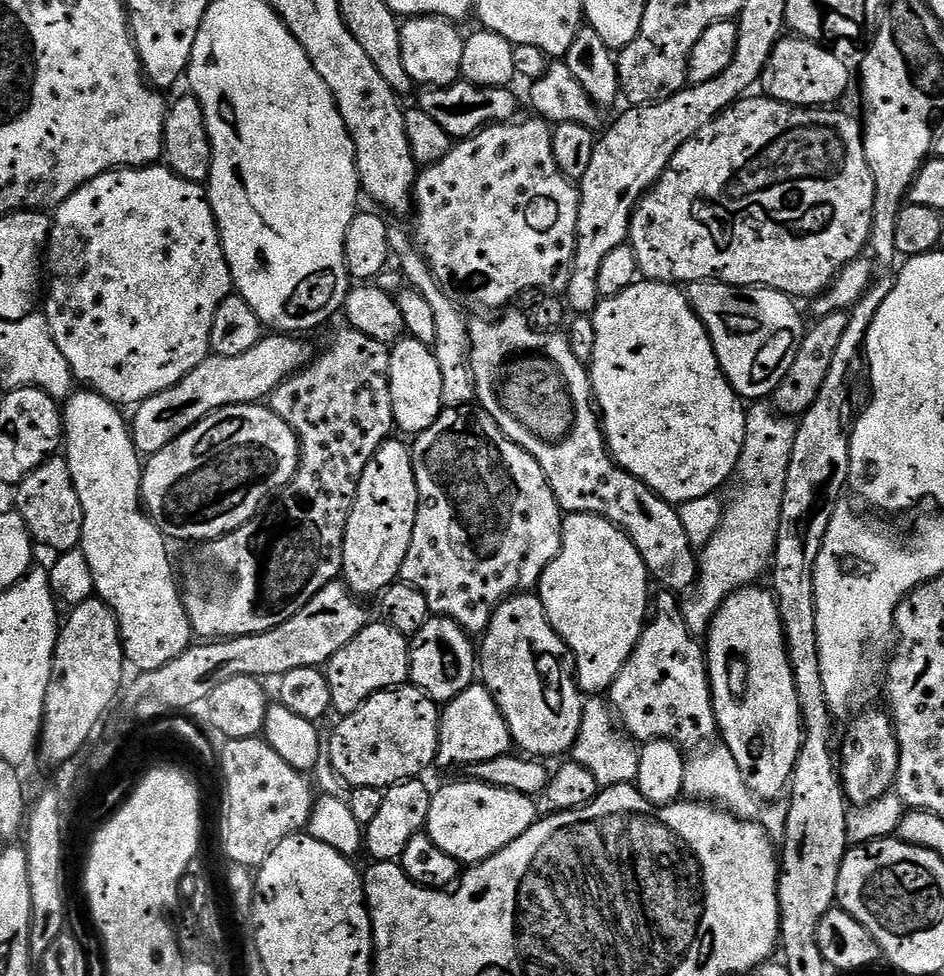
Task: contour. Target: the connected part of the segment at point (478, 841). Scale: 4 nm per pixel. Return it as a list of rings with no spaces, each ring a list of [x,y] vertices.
[[[463,779],[457,784],[448,784],[445,788],[435,789],[432,792],[426,831],[439,848],[446,850],[446,854],[450,854],[450,858],[459,860],[461,865],[471,866],[481,864],[486,858],[498,854],[498,850],[510,846],[514,838],[526,834],[526,830],[530,830],[530,826],[538,819],[538,804],[531,796],[523,796],[498,786],[490,786],[480,780]]]

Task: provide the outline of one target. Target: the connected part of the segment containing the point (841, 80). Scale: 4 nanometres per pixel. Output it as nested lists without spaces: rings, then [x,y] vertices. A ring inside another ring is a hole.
[[[795,34],[785,35],[774,46],[770,62],[766,62],[766,70],[762,77],[763,91],[773,100],[780,100],[784,104],[795,104],[802,108],[835,105],[832,103],[848,88],[848,68],[834,53],[827,52],[824,48],[827,47],[815,40],[803,40]]]

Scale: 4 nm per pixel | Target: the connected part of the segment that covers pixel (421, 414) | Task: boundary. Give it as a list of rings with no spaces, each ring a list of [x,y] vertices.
[[[401,338],[390,348],[390,398],[394,410],[393,425],[404,432],[419,434],[430,430],[444,411],[443,378],[438,358],[427,344]]]

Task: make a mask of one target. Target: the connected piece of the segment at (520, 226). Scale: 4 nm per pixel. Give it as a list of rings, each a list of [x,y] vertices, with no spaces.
[[[531,119],[488,125],[467,140],[453,143],[437,164],[427,165],[416,177],[415,245],[428,261],[438,286],[461,309],[504,310],[512,299],[513,303],[524,293],[537,290],[567,293],[578,234],[580,189],[564,177],[558,162],[554,162],[548,121]]]

